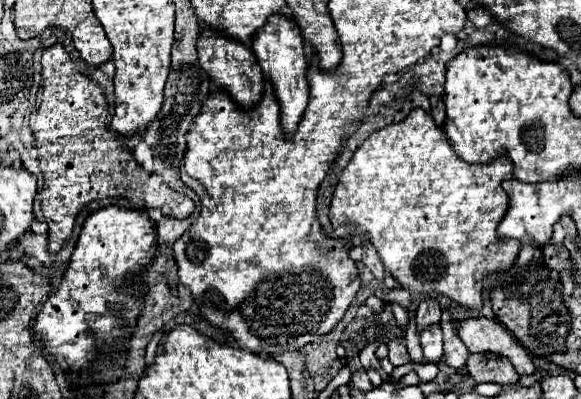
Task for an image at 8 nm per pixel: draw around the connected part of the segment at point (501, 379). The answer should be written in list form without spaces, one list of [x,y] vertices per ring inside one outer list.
[[[471,353],[467,359],[467,369],[477,369],[477,383],[517,383],[517,371],[509,361],[497,355]]]

